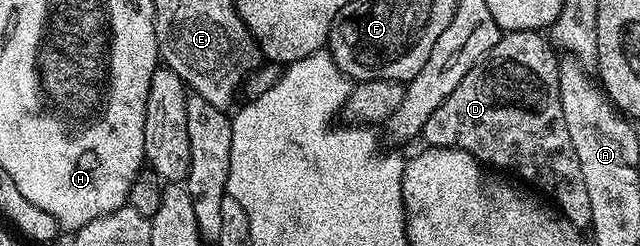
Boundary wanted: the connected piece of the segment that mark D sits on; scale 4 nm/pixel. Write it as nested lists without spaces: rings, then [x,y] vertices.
[[[539,31],[500,34],[490,53],[461,77],[461,85],[445,97],[441,106],[433,109],[421,139],[427,147],[459,147],[480,164],[520,175],[515,177],[524,184],[532,183],[527,184],[532,188],[540,187],[535,189],[573,226],[587,229],[591,226],[589,189],[585,189],[577,153],[573,141],[569,141],[569,129],[565,129],[559,96],[561,59],[554,50],[552,40]]]

